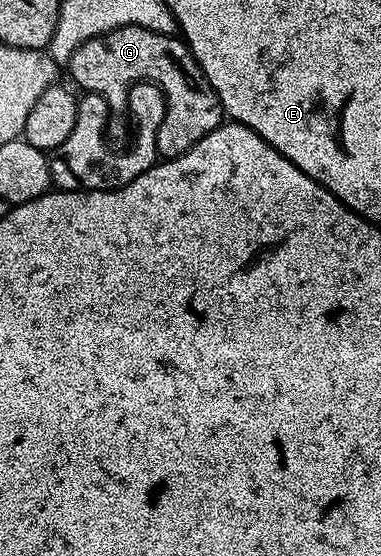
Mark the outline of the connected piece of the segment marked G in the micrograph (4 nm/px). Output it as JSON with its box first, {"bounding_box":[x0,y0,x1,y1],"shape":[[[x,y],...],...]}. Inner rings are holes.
{"bounding_box":[66,26,225,158],"shape":[[[142,26],[119,28],[82,42],[68,60],[66,71],[80,90],[105,98],[113,98],[120,90],[127,91],[134,82],[158,85],[164,91],[164,117],[162,126],[158,126],[156,150],[164,158],[186,154],[225,119],[218,94],[179,35],[158,34]]]}

